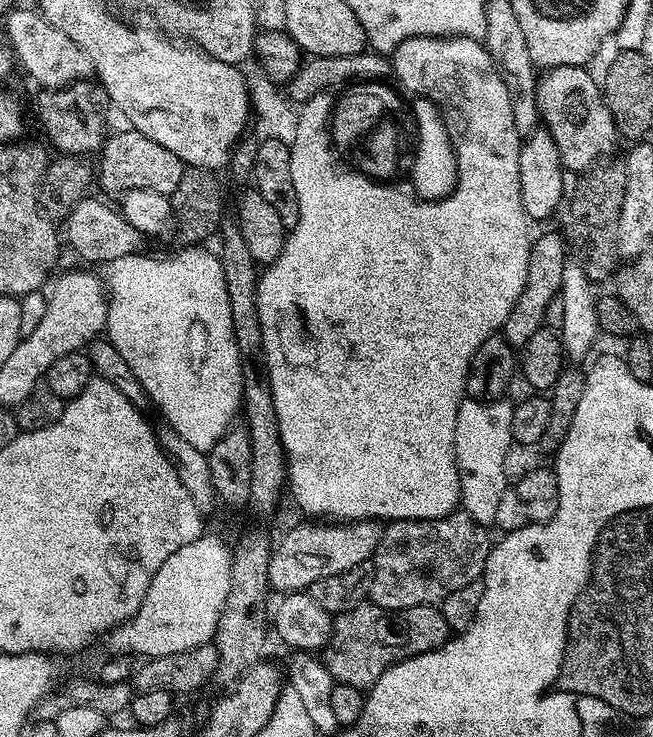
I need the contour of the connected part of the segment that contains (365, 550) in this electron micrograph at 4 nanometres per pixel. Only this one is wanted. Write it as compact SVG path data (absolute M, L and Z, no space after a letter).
M375 520L308 523L312 524L294 525L281 538L280 545L272 548L268 583L273 593L303 592L311 589L318 578L367 565L376 553L376 543L380 541L382 531L381 525Z

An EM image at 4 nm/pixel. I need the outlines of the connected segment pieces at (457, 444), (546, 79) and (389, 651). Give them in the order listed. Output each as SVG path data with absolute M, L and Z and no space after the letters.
M465 398L458 406L458 418L454 422L454 454L456 469L460 475L460 504L474 522L485 526L495 525L494 513L504 492L509 491L508 472L504 463L508 460L508 447L513 447L512 409L507 399L474 400Z
M558 66L547 69L536 81L536 102L543 127L553 136L563 167L583 174L601 163L616 148L618 129L601 85L587 67Z
M357 602L333 619L332 633L322 649L322 659L335 683L367 690L390 666L410 656L433 652L448 639L450 629L439 607L419 604L396 611L371 602Z

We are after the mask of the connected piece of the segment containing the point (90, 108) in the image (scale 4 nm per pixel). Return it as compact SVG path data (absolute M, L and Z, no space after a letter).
M92 78L76 80L65 88L45 88L37 93L36 112L44 123L44 132L48 135L49 142L57 148L57 153L70 156L99 153L109 131L108 112L110 113L109 98L99 82Z

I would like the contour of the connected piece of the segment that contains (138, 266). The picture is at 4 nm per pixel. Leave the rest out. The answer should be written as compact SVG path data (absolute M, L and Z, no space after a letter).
M184 246L181 252L176 252L173 256L168 256L165 260L155 260L152 256L137 254L118 258L116 261L110 261L103 269L102 276L106 281L106 291L108 293L108 326L106 329L106 338L122 354L126 366L138 378L138 382L144 387L149 401L158 411L164 415L163 423L172 428L186 442L190 442L194 448L202 453L208 453L222 438L222 434L233 427L235 418L242 408L242 393L244 391L244 373L240 370L239 350L235 345L234 327L231 326L230 299L227 298L226 281L223 278L222 266L220 265L219 255L215 251L207 252L204 246Z

